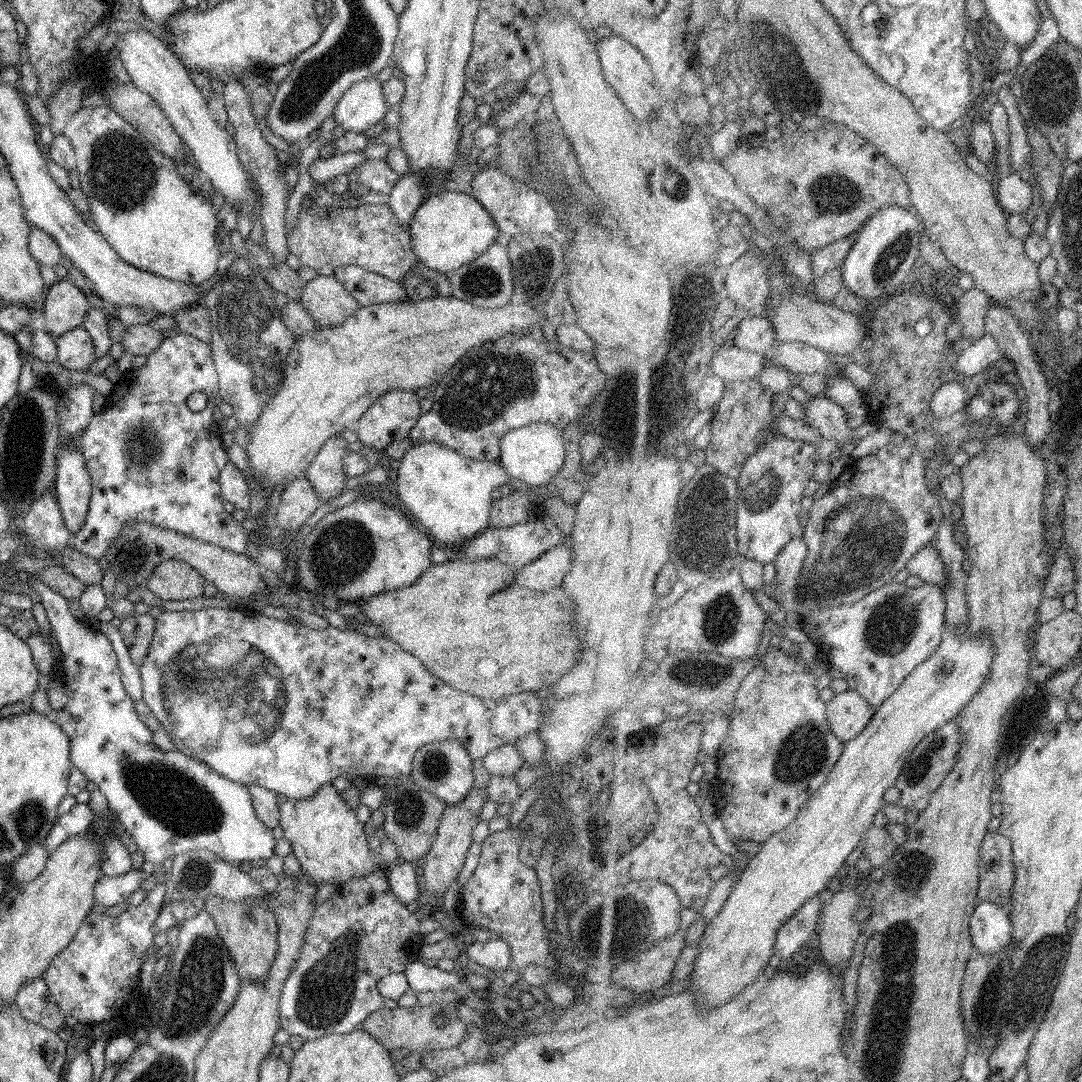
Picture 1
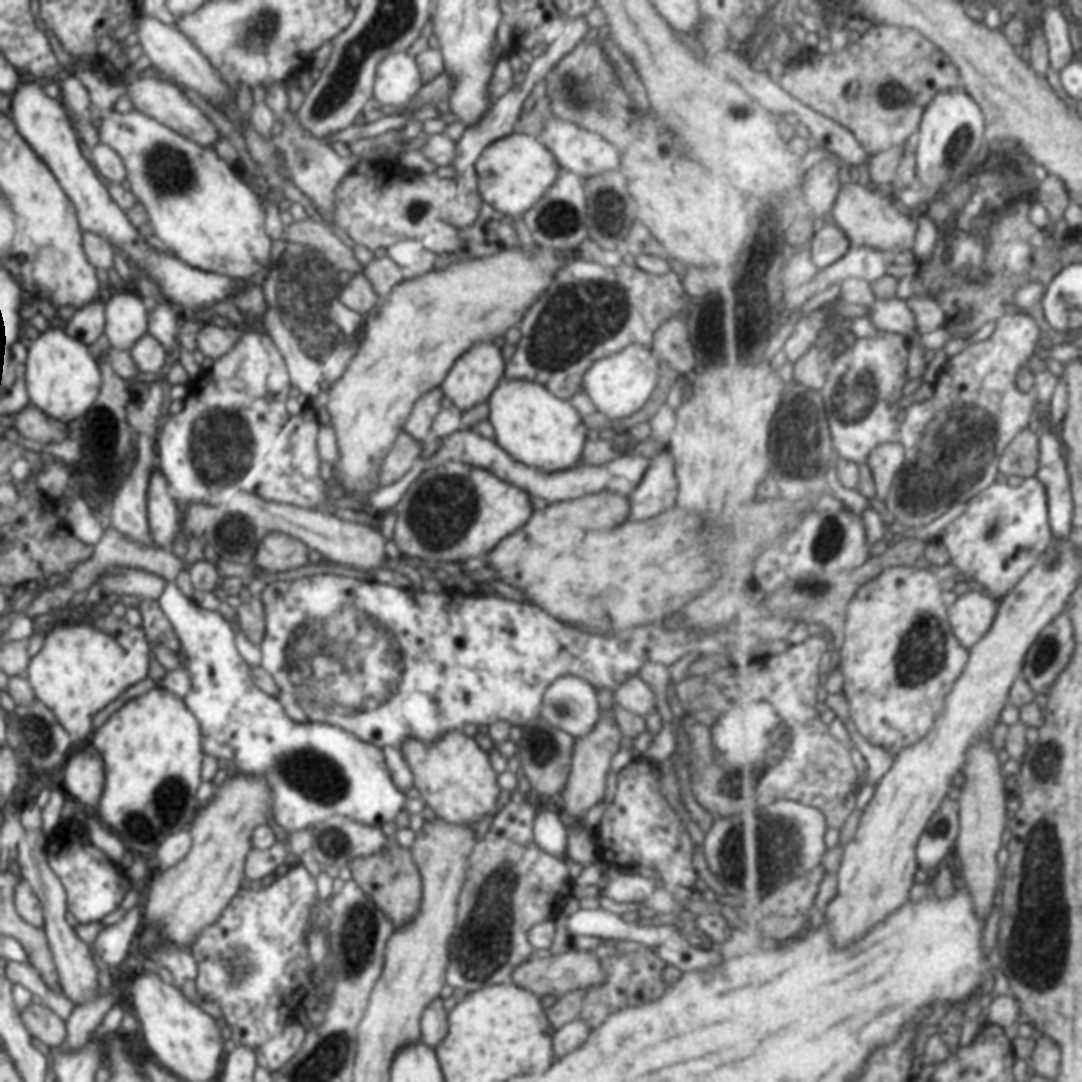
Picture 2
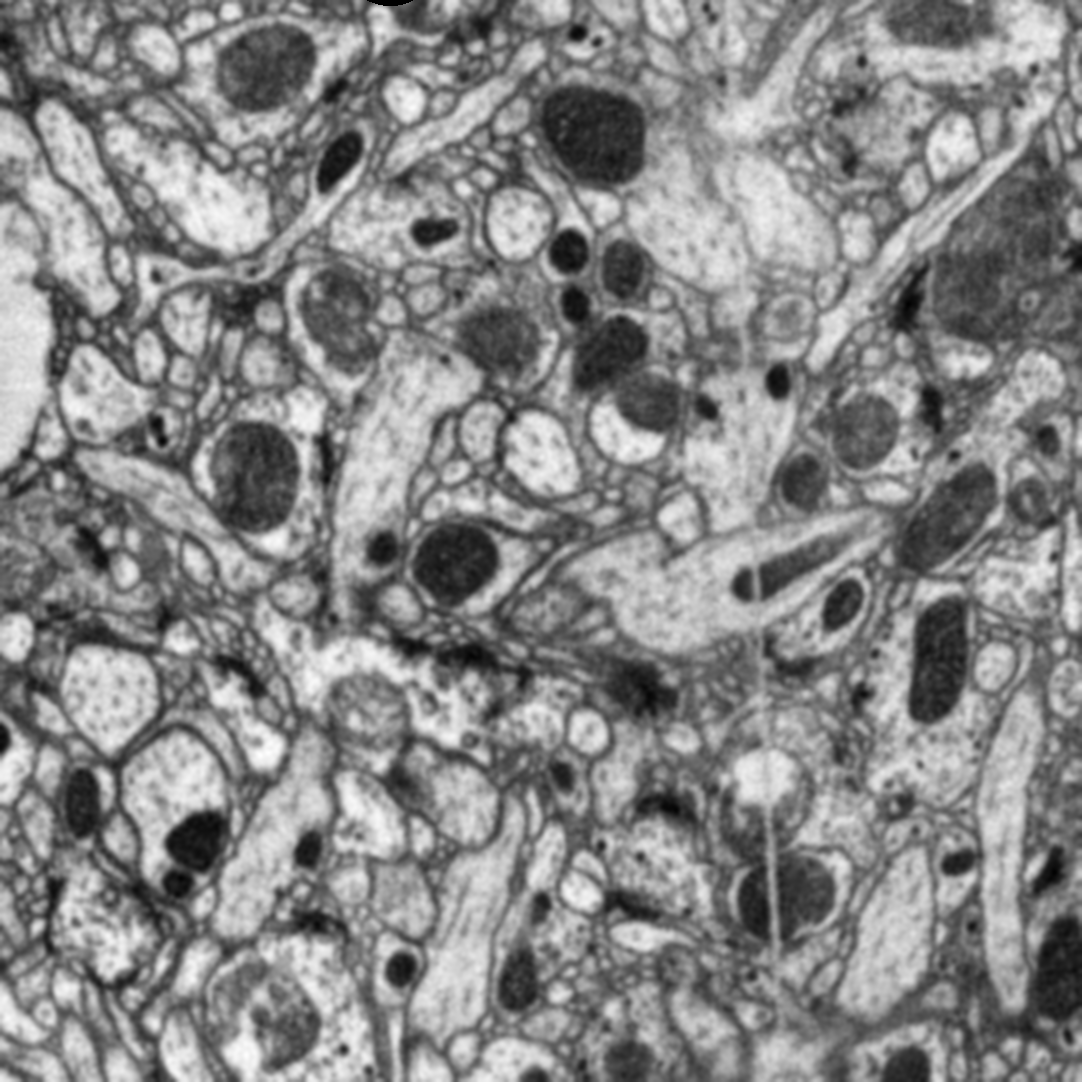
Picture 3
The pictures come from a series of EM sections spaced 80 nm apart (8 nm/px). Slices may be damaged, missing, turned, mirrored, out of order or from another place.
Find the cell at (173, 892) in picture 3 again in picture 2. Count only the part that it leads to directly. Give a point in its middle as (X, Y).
(151, 750)

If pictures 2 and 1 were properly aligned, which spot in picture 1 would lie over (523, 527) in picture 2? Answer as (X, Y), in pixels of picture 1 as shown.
(417, 580)

